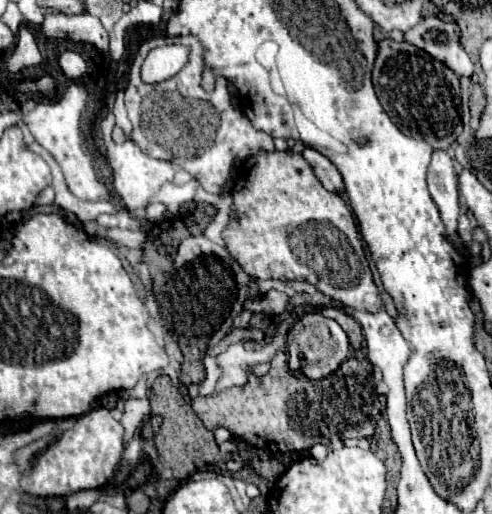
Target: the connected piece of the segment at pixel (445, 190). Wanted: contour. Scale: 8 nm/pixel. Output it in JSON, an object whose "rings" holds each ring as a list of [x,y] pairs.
{"rings":[[[445,150],[433,152],[433,158],[427,170],[427,186],[433,202],[441,212],[443,224],[449,228],[451,236],[457,236],[457,218],[461,214],[457,174]]]}

